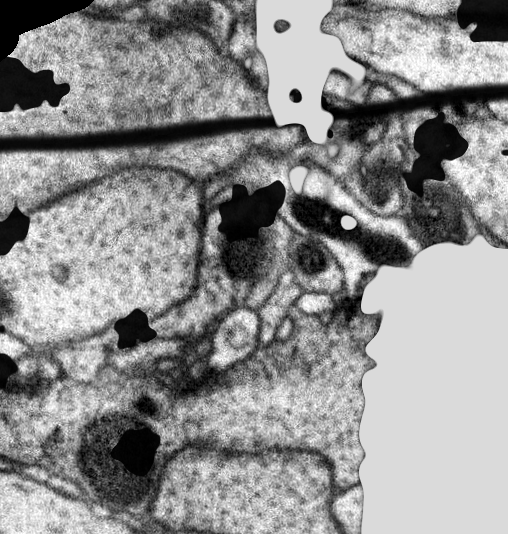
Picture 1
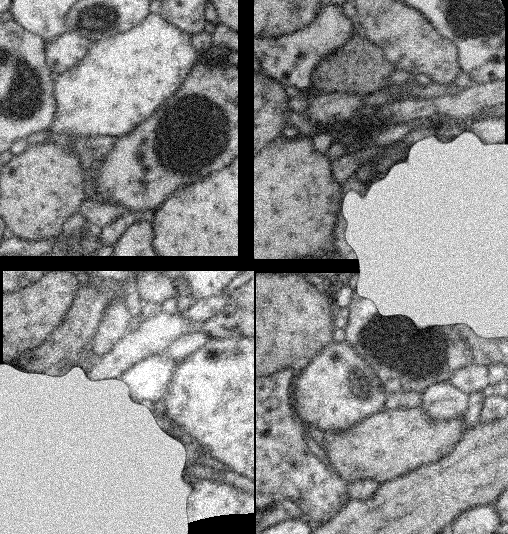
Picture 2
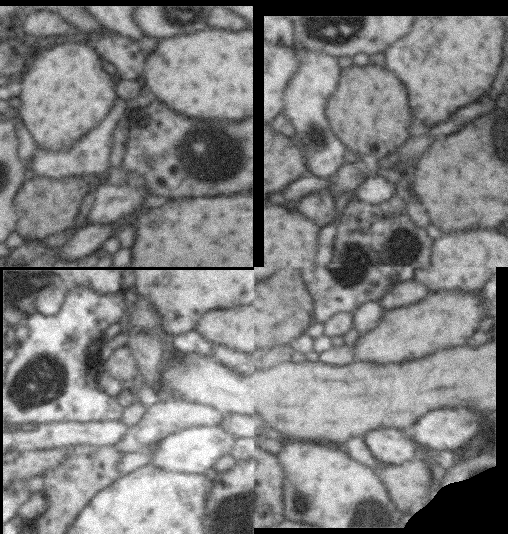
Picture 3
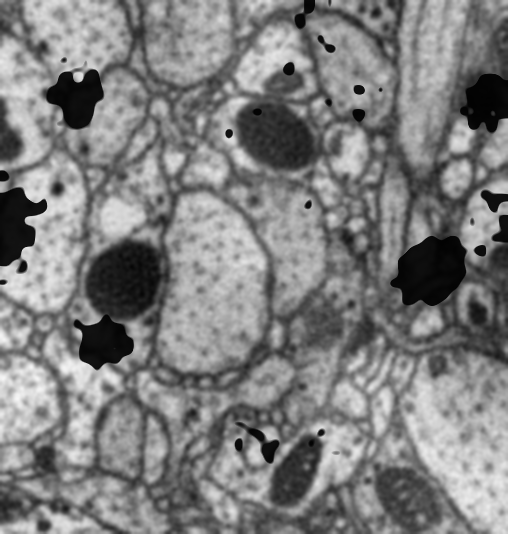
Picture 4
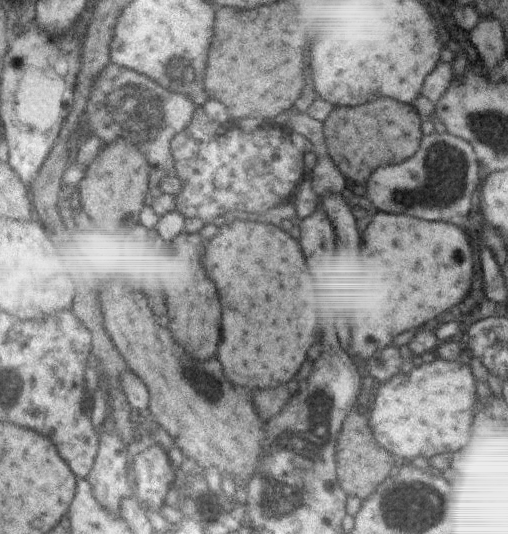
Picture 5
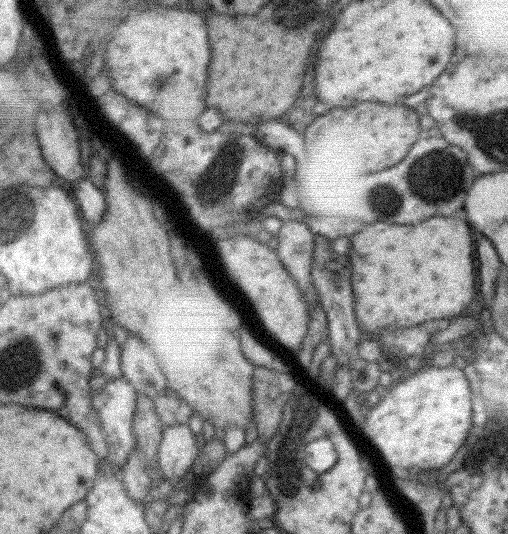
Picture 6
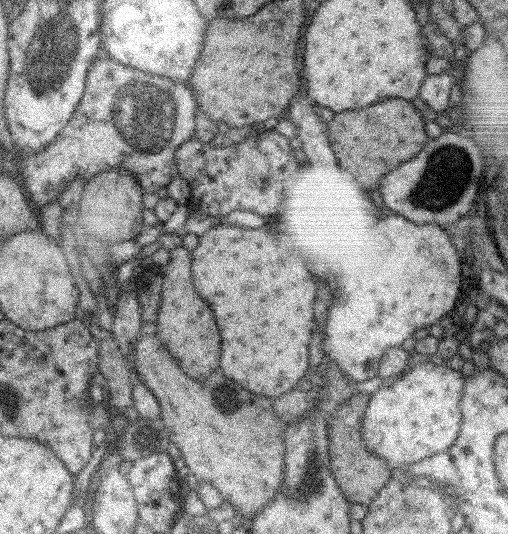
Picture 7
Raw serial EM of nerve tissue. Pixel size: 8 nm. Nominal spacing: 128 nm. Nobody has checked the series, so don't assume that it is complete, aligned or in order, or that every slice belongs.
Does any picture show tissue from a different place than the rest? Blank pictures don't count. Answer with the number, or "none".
1

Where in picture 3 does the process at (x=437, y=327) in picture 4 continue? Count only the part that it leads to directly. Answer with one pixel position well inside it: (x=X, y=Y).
(x=191, y=451)

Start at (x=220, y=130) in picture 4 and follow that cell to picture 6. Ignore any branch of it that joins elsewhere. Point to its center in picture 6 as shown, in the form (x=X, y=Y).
(x=195, y=184)

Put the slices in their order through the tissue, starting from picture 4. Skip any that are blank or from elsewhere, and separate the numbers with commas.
4, 2, 3, 6, 5, 7

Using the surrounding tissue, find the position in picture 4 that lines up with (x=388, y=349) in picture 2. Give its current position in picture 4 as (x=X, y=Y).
(x=271, y=125)

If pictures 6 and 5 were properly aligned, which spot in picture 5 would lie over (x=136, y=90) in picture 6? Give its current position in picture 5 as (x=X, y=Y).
(x=156, y=75)

